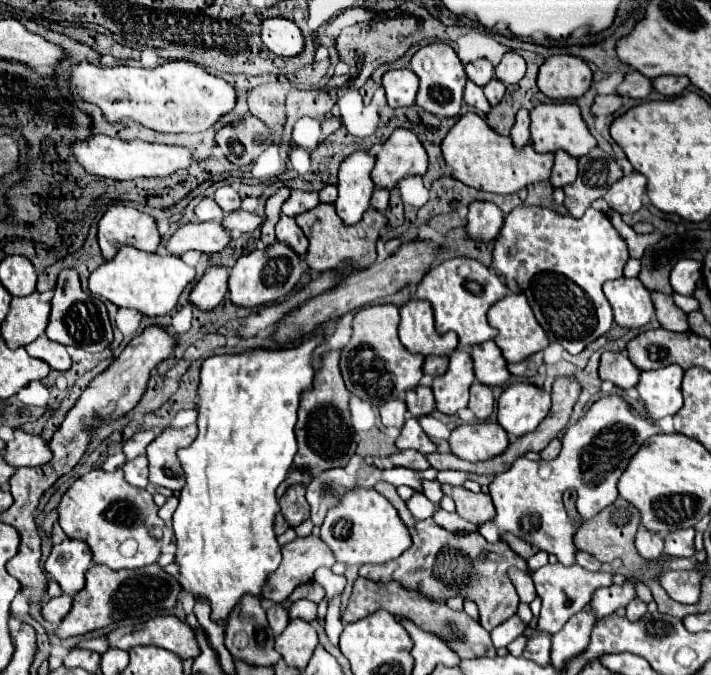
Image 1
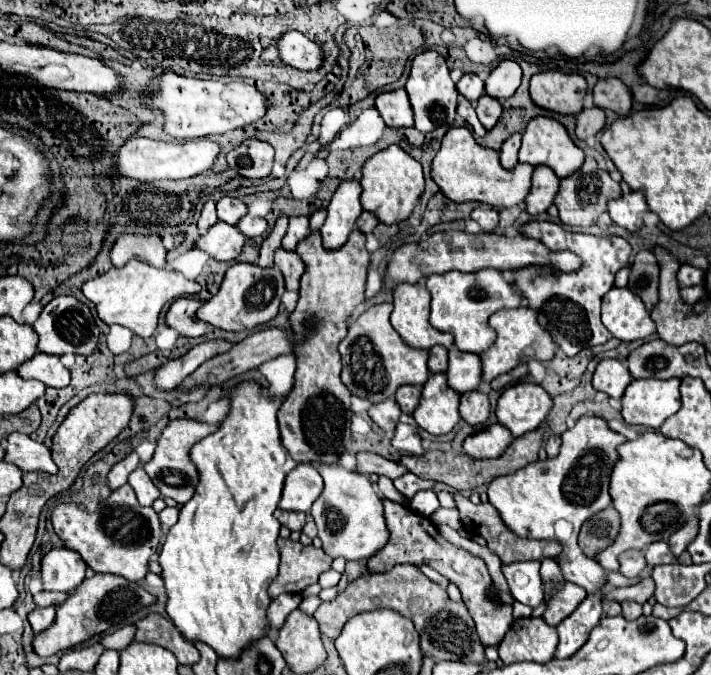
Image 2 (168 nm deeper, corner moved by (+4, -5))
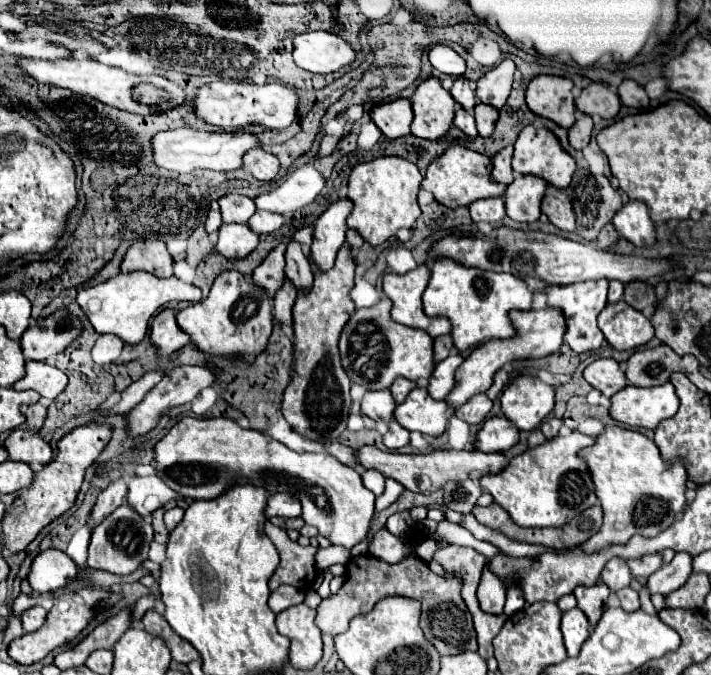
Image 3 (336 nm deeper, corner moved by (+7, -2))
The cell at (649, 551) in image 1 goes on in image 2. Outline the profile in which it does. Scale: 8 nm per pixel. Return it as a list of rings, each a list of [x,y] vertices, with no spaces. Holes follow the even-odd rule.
[[[626,550],[620,554],[620,572],[628,578],[636,578],[646,568],[646,558],[642,550]]]

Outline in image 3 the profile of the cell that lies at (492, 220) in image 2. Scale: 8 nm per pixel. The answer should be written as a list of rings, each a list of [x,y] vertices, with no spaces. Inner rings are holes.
[[[503,197],[479,199],[479,201],[473,201],[469,205],[469,211],[471,211],[471,219],[475,223],[479,223],[479,221],[495,223],[495,221],[501,221],[505,217],[505,203],[503,203]]]

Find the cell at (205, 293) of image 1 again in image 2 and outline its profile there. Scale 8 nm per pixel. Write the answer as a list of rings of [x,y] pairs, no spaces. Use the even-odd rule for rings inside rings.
[[[178,298],[168,314],[166,314],[166,324],[178,330],[182,336],[202,336],[206,334],[212,326],[208,326],[204,320],[196,316],[196,308],[200,308],[204,302],[196,298]]]

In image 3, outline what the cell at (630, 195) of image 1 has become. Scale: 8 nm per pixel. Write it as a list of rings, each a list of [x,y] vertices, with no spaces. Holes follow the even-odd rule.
[[[629,201],[613,217],[617,233],[637,247],[651,247],[657,241],[655,225],[649,217],[649,209],[643,201]]]

